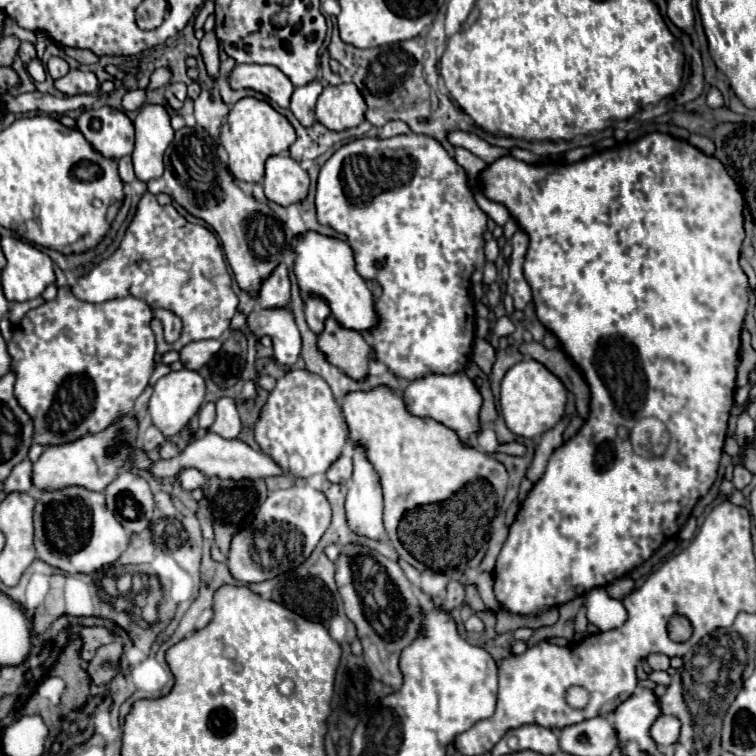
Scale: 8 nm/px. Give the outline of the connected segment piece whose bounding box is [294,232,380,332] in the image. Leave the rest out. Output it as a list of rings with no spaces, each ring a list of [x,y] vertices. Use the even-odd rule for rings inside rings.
[[[306,232],[304,236],[298,238],[296,252],[298,252],[298,258],[294,262],[294,274],[304,294],[322,298],[330,306],[332,316],[342,328],[364,332],[378,326],[380,316],[376,312],[374,296],[368,290],[364,278],[356,272],[352,248],[346,242],[320,236],[316,232]]]

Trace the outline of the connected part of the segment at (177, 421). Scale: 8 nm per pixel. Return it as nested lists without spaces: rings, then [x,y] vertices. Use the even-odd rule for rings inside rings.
[[[180,370],[180,372],[170,372],[168,376],[160,378],[156,384],[154,384],[154,392],[152,392],[152,398],[150,398],[150,404],[148,404],[148,414],[150,414],[150,420],[152,424],[166,436],[174,436],[178,432],[184,430],[184,426],[190,422],[190,418],[200,410],[202,402],[204,402],[204,392],[206,392],[206,386],[204,386],[204,378],[194,372],[194,370]]]

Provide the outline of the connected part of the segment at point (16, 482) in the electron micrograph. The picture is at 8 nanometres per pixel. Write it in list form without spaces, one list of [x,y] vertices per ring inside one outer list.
[[[30,460],[20,462],[4,482],[4,492],[30,492],[32,490],[32,464]]]

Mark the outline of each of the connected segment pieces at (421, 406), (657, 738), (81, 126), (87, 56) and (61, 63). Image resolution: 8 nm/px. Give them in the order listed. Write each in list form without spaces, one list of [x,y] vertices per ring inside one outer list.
[[[464,372],[450,374],[450,376],[430,374],[426,378],[414,380],[404,390],[404,402],[406,402],[406,408],[410,414],[420,416],[420,418],[432,418],[432,420],[448,426],[450,430],[454,430],[464,446],[468,446],[470,440],[476,438],[482,430],[482,424],[478,418],[478,412],[482,406],[482,396],[476,390],[474,382]]]
[[[660,716],[652,728],[650,728],[650,736],[658,746],[670,746],[678,740],[680,736],[680,722],[674,716]]]
[[[110,106],[84,110],[76,120],[76,128],[86,136],[94,150],[106,158],[120,160],[122,156],[132,154],[132,120],[122,110]]]
[[[64,48],[64,52],[78,60],[80,64],[96,64],[98,62],[98,56],[92,52],[92,50],[80,50],[80,48]]]
[[[50,58],[48,60],[48,64],[46,64],[46,68],[48,68],[48,74],[56,80],[56,78],[60,78],[60,76],[64,76],[66,72],[68,72],[68,62],[66,60],[62,60],[62,58]]]

